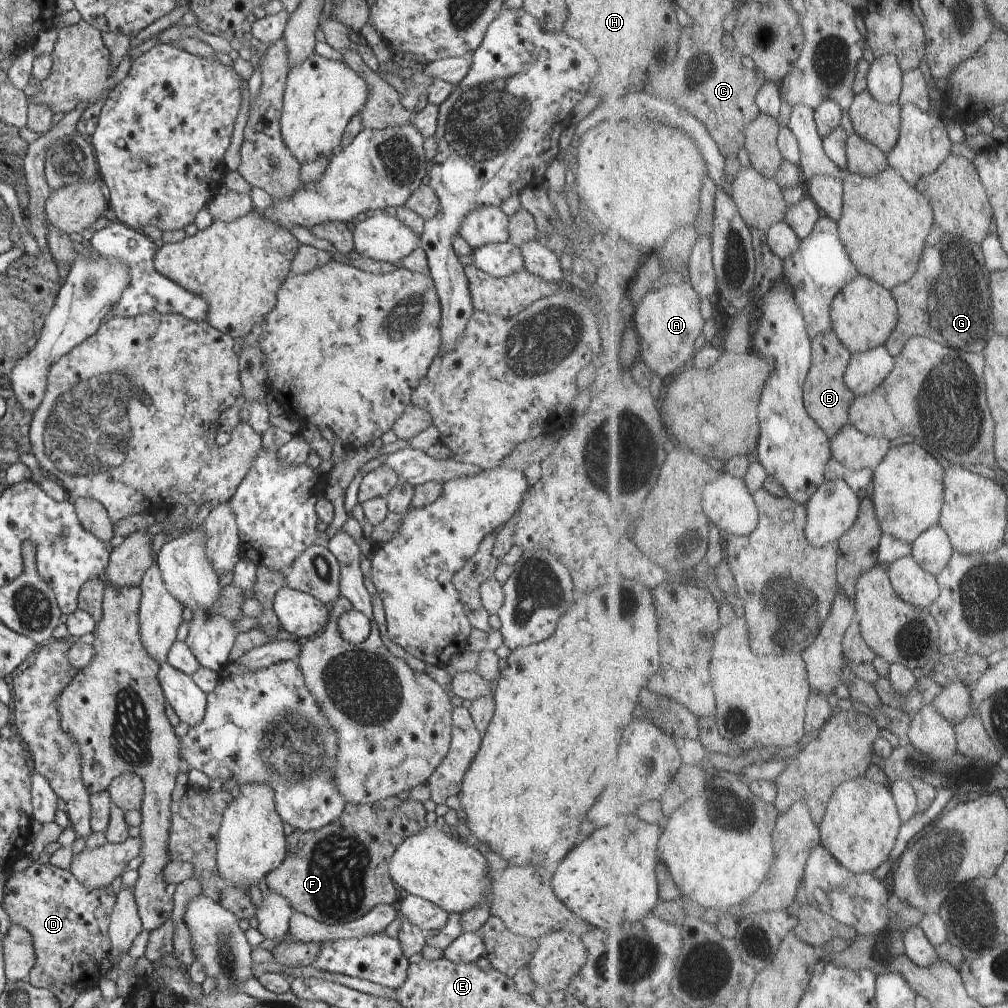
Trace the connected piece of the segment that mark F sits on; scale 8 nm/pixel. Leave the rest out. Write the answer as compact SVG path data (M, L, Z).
M397 797L373 803L371 806L376 810L376 814L370 816L376 818L378 822L382 820L378 830L368 830L366 834L362 834L362 830L356 830L356 826L352 826L354 836L350 836L348 826L344 826L340 820L334 820L318 832L312 832L312 836L309 832L300 834L300 838L294 840L296 844L290 842L288 854L282 864L268 872L265 877L269 890L284 896L294 911L306 914L327 926L344 925L365 916L376 906L392 905L397 900L397 895L392 878L389 876L389 859L408 833L418 833L426 825L427 811L421 802L412 799L403 802Z

